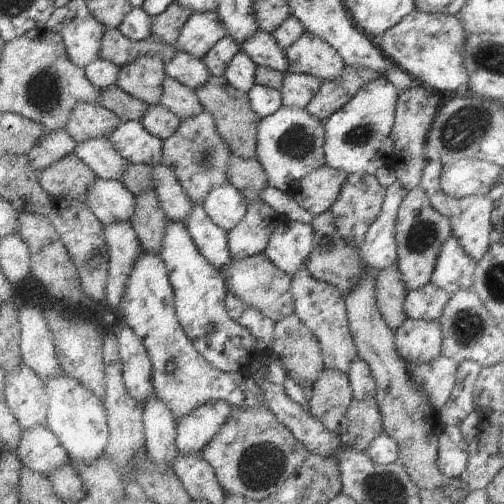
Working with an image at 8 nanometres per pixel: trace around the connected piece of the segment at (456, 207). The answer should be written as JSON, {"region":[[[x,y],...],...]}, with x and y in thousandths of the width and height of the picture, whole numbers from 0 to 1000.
{"region":[[[849,319],[841,341],[837,341],[837,357],[831,371],[845,383],[853,405],[897,440],[895,464],[905,470],[921,500],[948,520],[964,504],[984,464],[976,456],[976,437],[980,437],[976,425],[982,419],[984,403],[972,393],[970,383],[929,387],[917,393],[901,393],[885,385],[877,377],[873,361],[875,329],[873,323]]]}

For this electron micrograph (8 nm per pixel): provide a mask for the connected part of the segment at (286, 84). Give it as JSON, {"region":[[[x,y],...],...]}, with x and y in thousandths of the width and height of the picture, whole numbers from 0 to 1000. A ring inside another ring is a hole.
{"region":[[[571,143],[563,153],[560,175],[562,210],[575,214],[607,214],[615,198],[635,179],[639,159],[611,147]]]}

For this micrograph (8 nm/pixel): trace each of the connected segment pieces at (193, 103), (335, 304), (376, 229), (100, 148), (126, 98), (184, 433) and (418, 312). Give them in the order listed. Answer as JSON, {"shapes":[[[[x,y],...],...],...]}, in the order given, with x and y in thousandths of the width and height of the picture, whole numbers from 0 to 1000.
{"shapes":[[[[329,151],[321,159],[321,194],[317,208],[337,216],[357,238],[373,238],[389,226],[401,226],[405,214],[385,187],[385,177],[365,171],[353,159]]],[[[607,522],[577,548],[575,579],[585,607],[585,625],[615,653],[631,673],[643,726],[647,732],[671,734],[690,746],[694,718],[710,706],[698,663],[690,651],[688,615],[681,587],[667,567],[635,558],[609,534]]],[[[790,361],[764,373],[754,425],[726,458],[722,480],[712,492],[716,514],[744,540],[788,520],[784,444],[790,415],[806,385],[810,379],[802,377]]],[[[183,274],[153,286],[147,308],[202,357],[236,359],[254,325],[212,274]]],[[[230,169],[198,177],[198,194],[202,194],[198,206],[230,226],[242,244],[280,240],[286,226],[290,226],[290,218],[298,214],[298,208],[290,206],[290,202],[258,190]]],[[[409,798],[381,813],[349,847],[349,885],[361,905],[401,897],[456,829],[462,808],[448,798]]],[[[853,560],[837,571],[808,577],[800,613],[808,631],[867,637],[877,627],[889,595],[893,587],[885,577]]]]}

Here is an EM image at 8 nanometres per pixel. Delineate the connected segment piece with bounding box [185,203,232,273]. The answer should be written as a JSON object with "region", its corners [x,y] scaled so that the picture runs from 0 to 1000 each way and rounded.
{"region":[[[385,403],[367,450],[397,504],[440,542],[440,532],[460,520],[450,460],[413,433],[403,409]]]}

